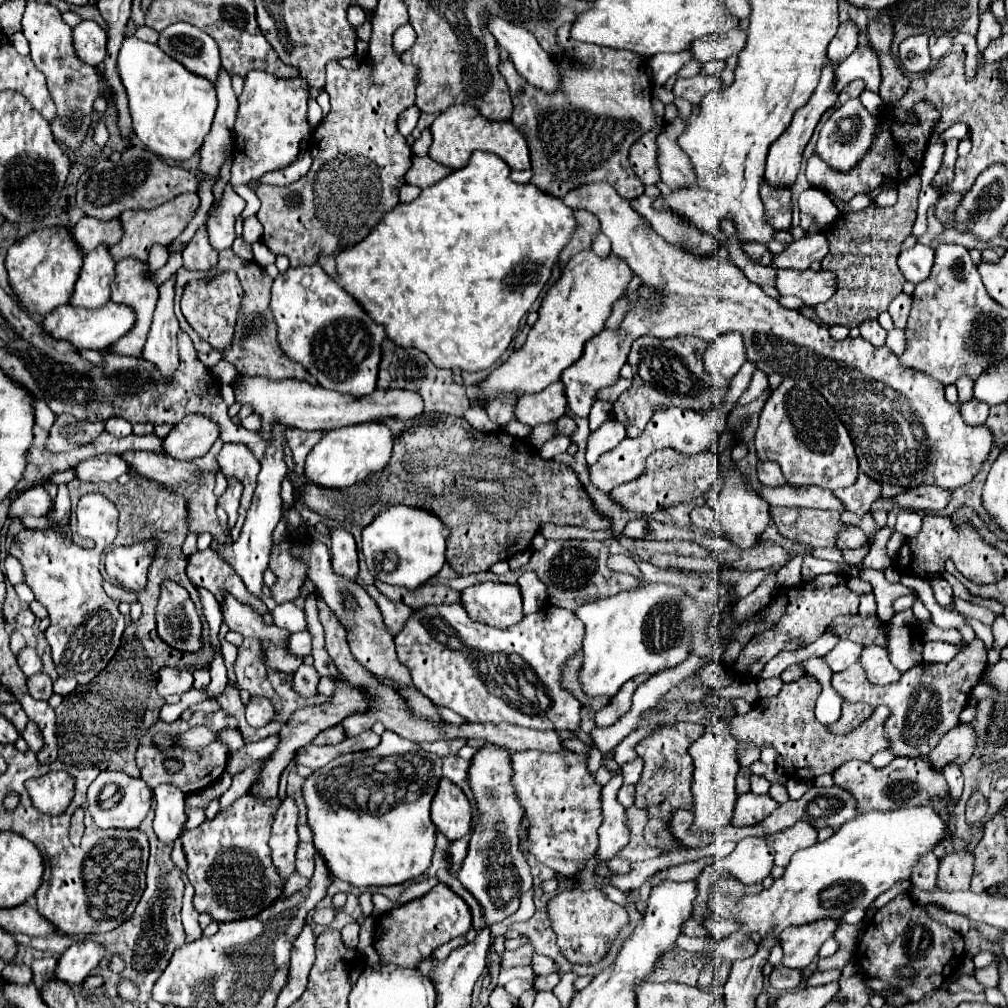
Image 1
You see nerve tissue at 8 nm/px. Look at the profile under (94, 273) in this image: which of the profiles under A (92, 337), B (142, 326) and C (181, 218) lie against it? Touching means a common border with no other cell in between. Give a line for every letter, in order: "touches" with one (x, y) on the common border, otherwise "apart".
A: touches (89, 308)
B: touches (113, 281)
C: touches (111, 255)

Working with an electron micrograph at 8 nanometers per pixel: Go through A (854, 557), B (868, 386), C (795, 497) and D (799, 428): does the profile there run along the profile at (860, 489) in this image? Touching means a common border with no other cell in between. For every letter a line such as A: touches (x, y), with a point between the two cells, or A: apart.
A: apart
B: touches (870, 477)
C: touches (839, 499)
D: touches (849, 485)

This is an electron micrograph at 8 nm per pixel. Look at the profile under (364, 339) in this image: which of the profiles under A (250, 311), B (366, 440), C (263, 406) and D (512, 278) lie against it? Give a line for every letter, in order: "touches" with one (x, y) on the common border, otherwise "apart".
A: touches (277, 341)
B: apart
C: touches (345, 392)
D: touches (362, 307)

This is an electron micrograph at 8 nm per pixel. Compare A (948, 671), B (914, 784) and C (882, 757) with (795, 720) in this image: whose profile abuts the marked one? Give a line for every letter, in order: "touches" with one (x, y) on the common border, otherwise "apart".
A: touches (884, 722)
B: touches (848, 762)
C: touches (877, 752)

